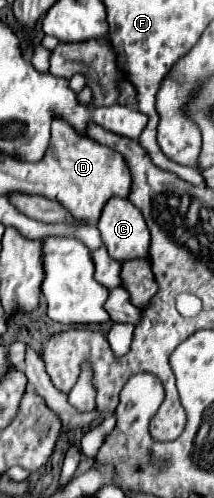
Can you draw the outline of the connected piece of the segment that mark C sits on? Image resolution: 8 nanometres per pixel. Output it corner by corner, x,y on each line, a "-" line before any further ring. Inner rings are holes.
109,199
97,227
113,259
127,261
149,255
149,229
141,211
129,199

